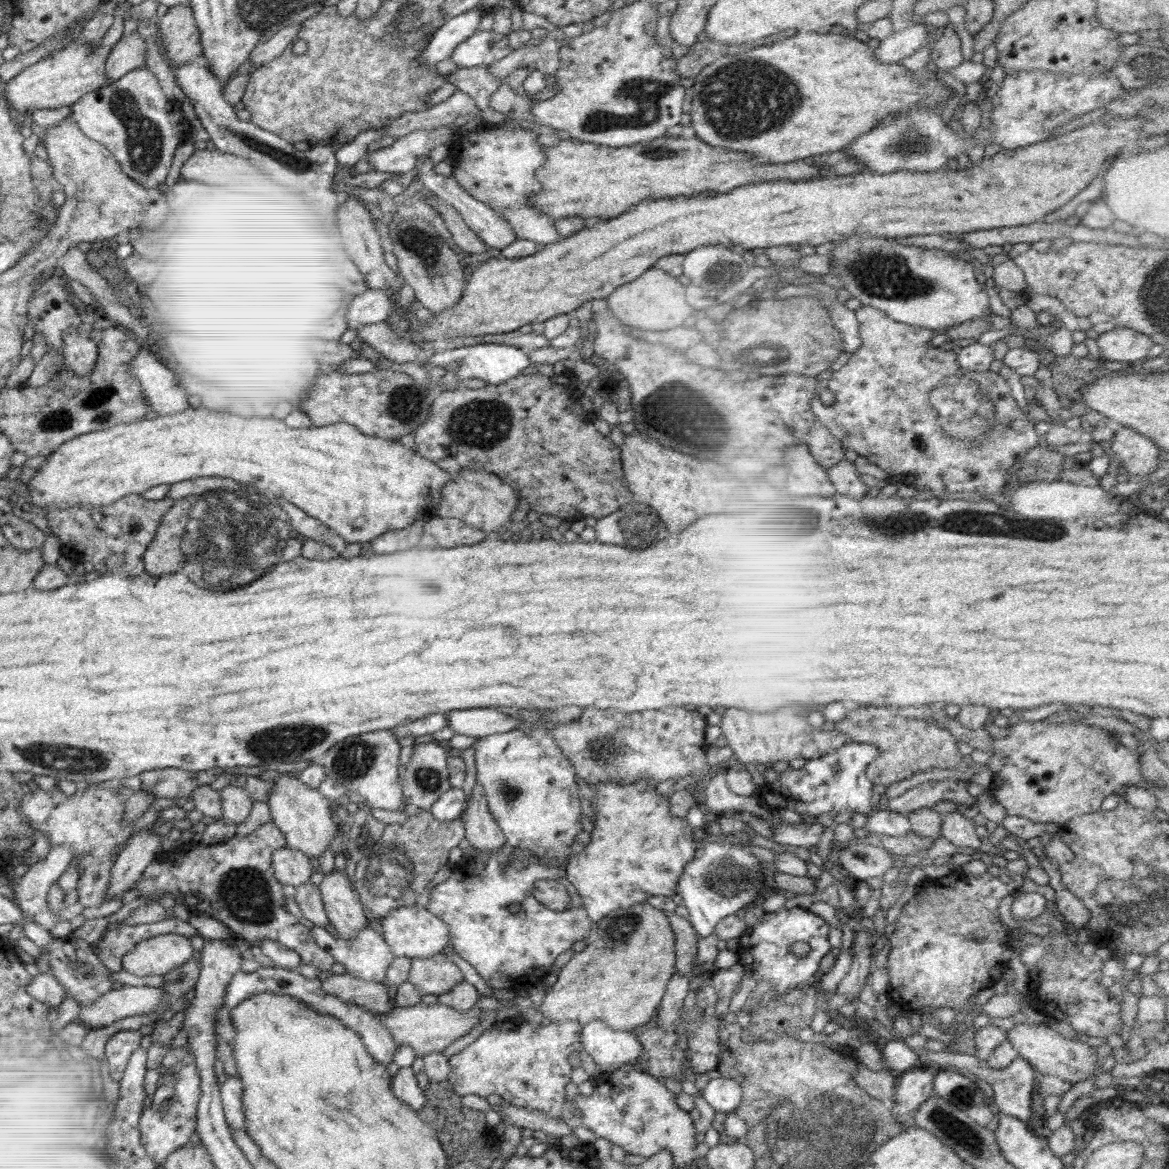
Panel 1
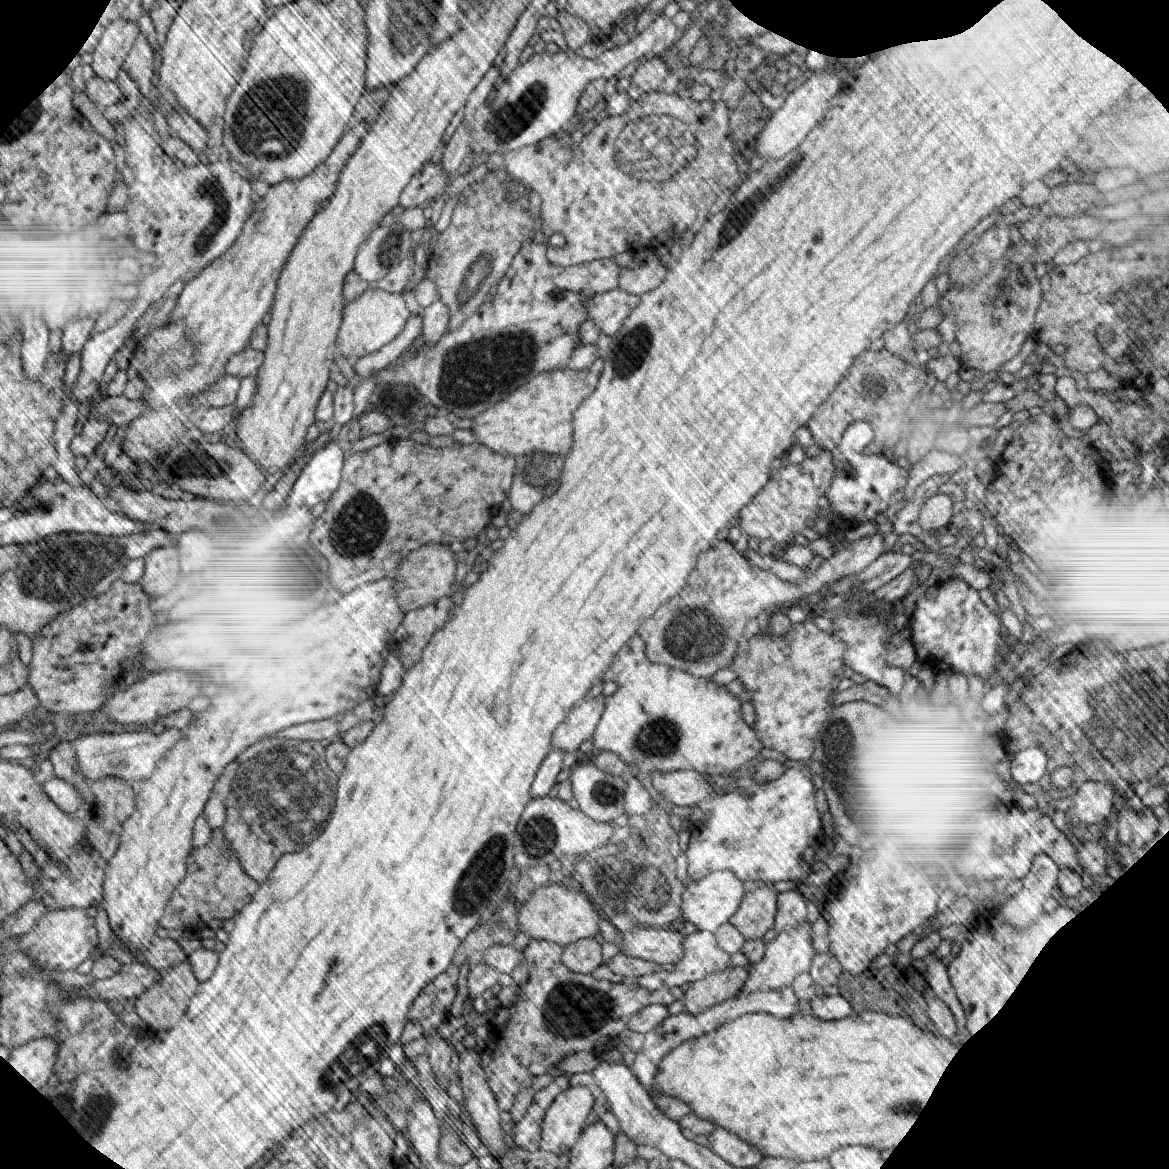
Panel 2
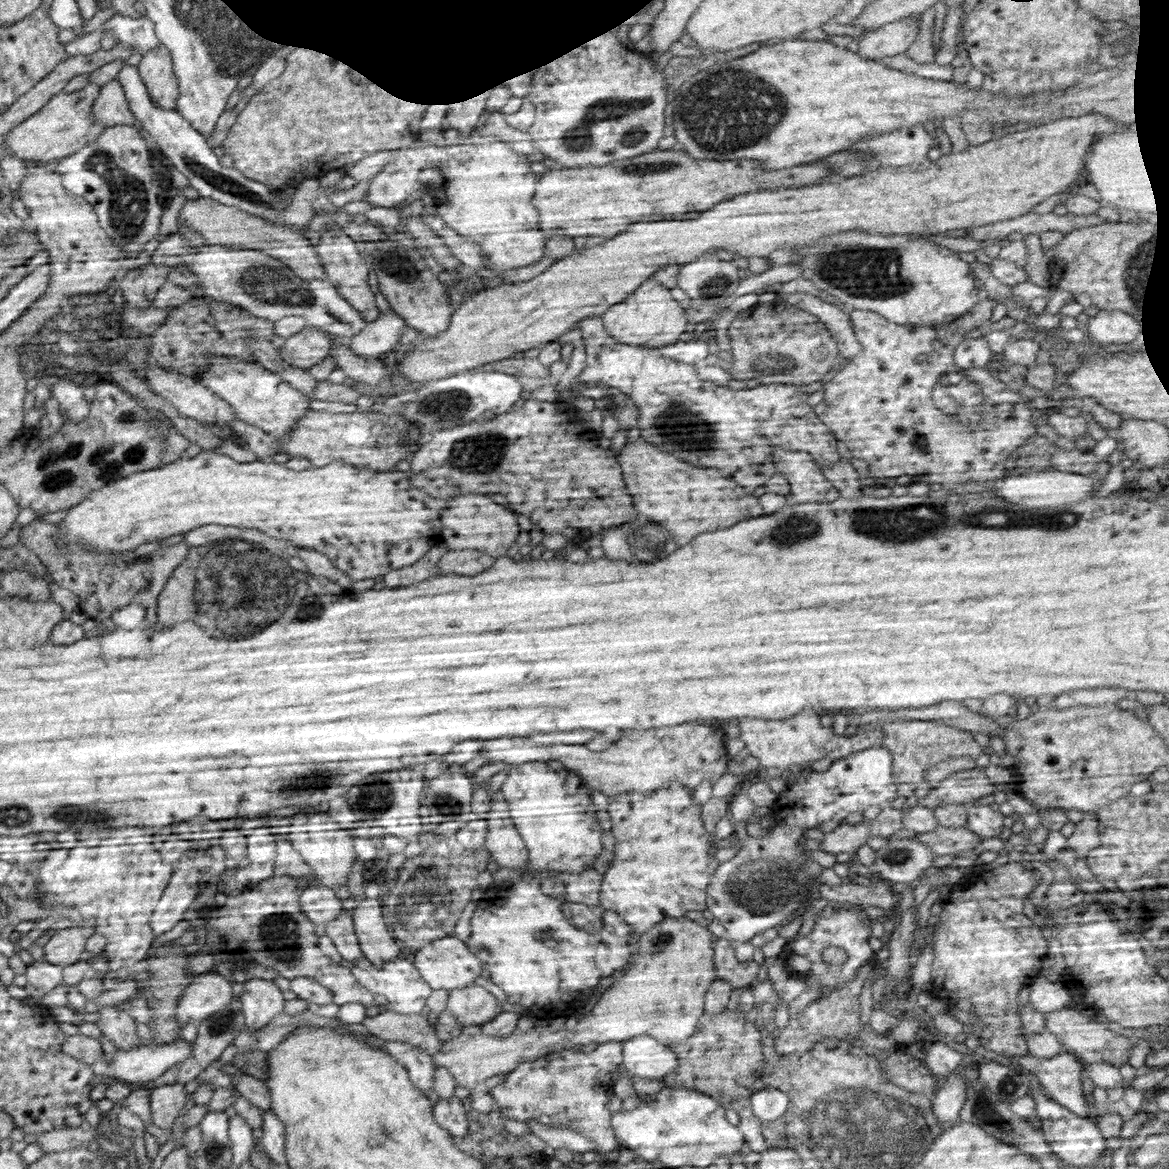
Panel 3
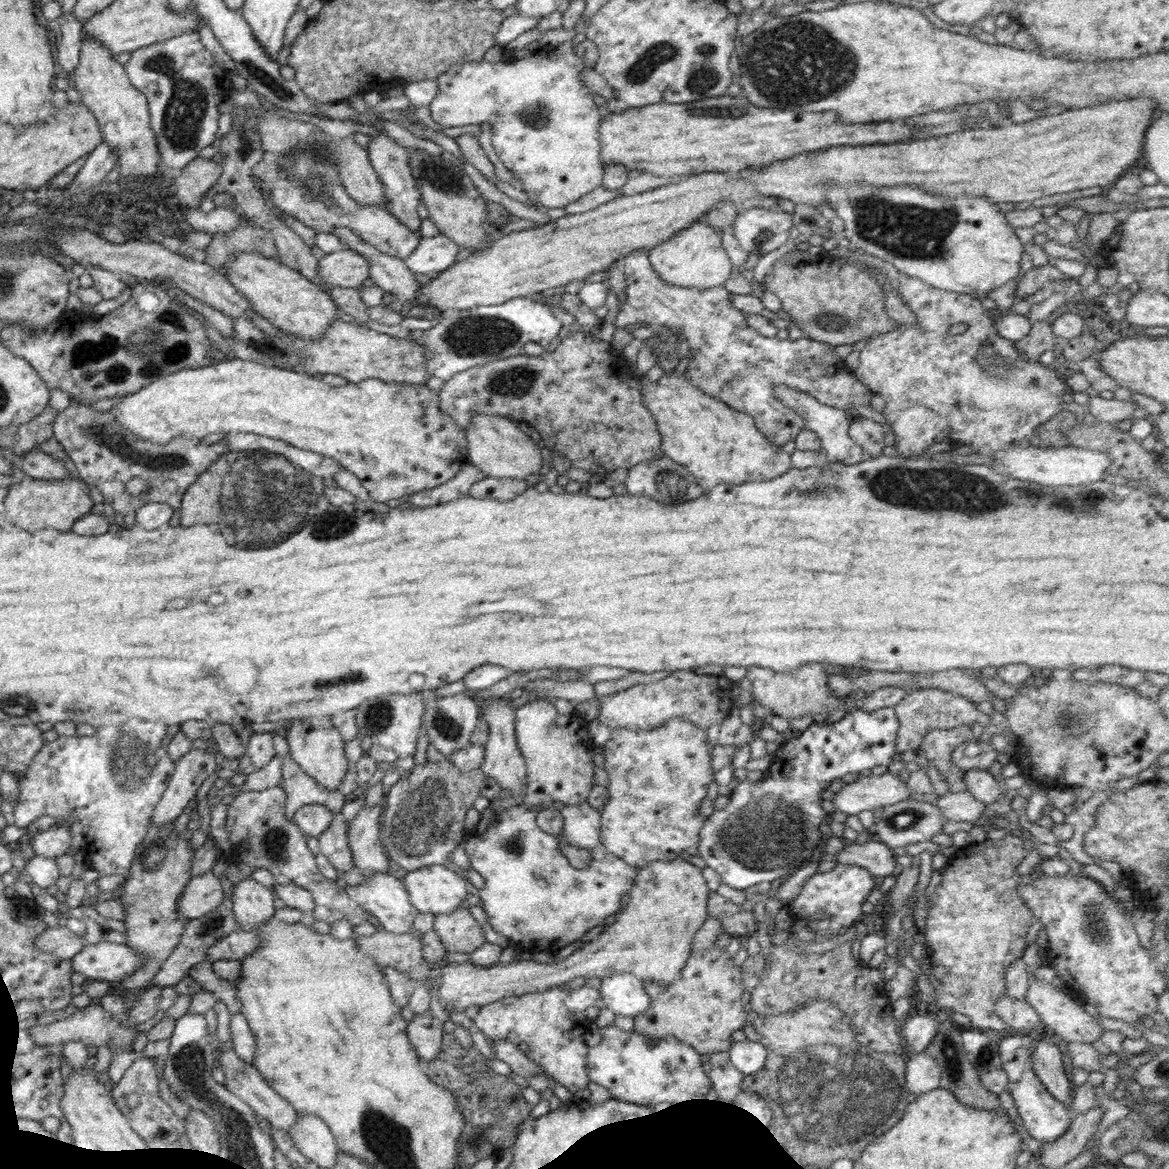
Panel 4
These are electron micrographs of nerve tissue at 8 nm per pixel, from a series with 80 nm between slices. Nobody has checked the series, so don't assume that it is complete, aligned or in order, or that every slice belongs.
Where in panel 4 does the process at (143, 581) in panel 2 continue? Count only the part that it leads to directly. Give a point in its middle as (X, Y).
(345, 270)

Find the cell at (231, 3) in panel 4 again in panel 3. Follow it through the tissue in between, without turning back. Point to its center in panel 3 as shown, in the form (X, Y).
(157, 70)

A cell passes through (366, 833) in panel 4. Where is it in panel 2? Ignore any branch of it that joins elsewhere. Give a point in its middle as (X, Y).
(658, 945)

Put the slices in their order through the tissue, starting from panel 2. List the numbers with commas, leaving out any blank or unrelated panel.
2, 1, 3, 4

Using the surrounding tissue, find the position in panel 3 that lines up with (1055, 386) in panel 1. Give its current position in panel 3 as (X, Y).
(1054, 376)

